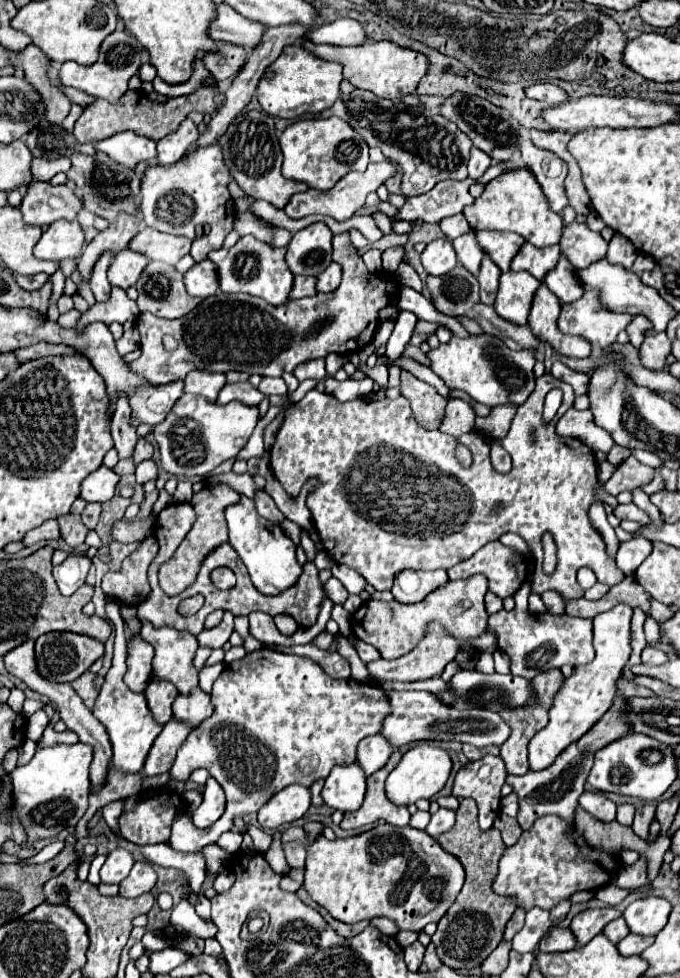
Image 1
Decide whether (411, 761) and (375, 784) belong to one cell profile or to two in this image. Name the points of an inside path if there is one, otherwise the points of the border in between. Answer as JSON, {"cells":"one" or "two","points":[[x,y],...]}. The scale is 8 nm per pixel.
{"cells":"two","points":[[403,750],[403,756],[393,771],[389,773],[385,787],[389,801],[398,806],[407,806]]}

